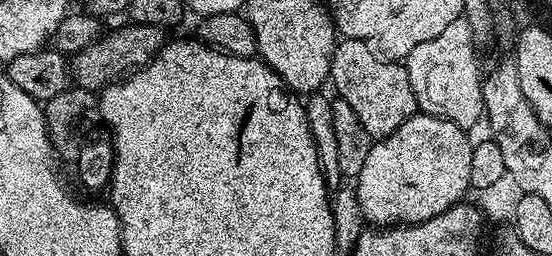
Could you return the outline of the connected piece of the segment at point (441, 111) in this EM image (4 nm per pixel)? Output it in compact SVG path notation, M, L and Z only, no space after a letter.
M459 18L447 26L437 38L420 42L412 54L408 54L404 67L412 82L414 97L419 109L427 116L444 118L456 126L467 130L478 119L483 119L482 82L483 69L478 69L478 52L474 31L468 26L465 18Z

